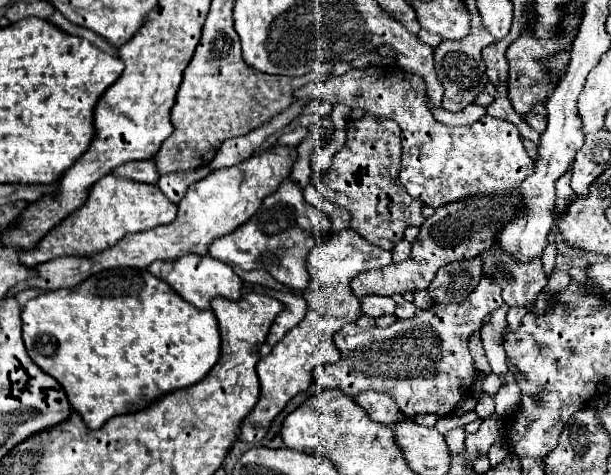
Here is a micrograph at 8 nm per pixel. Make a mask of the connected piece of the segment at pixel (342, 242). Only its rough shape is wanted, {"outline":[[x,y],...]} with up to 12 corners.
{"outline":[[344,229],[308,255],[304,319],[256,365],[260,399],[238,439],[260,443],[362,315],[358,273],[390,253]]}

